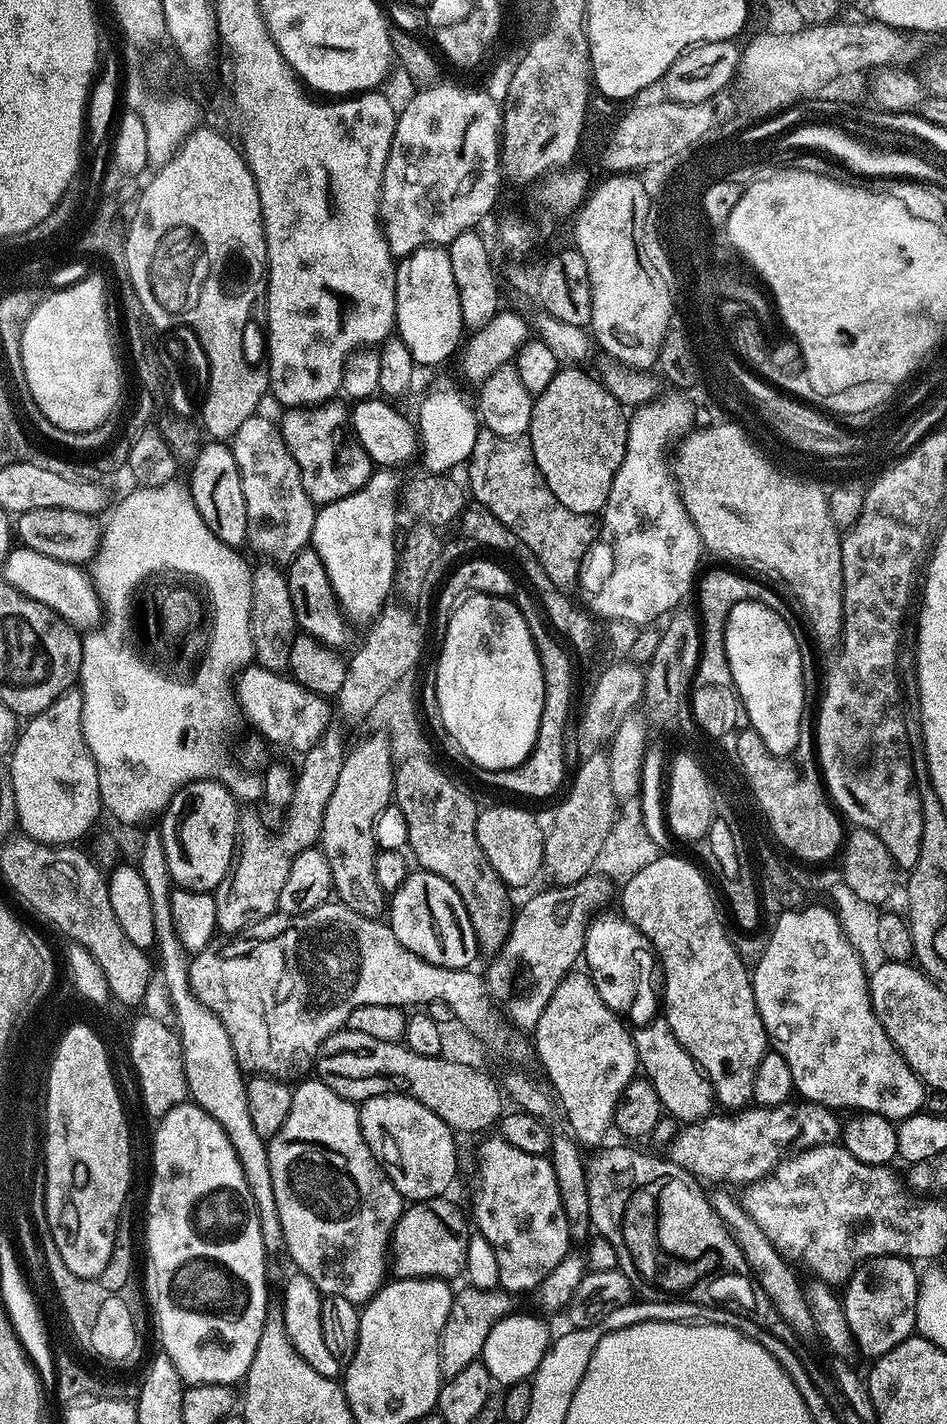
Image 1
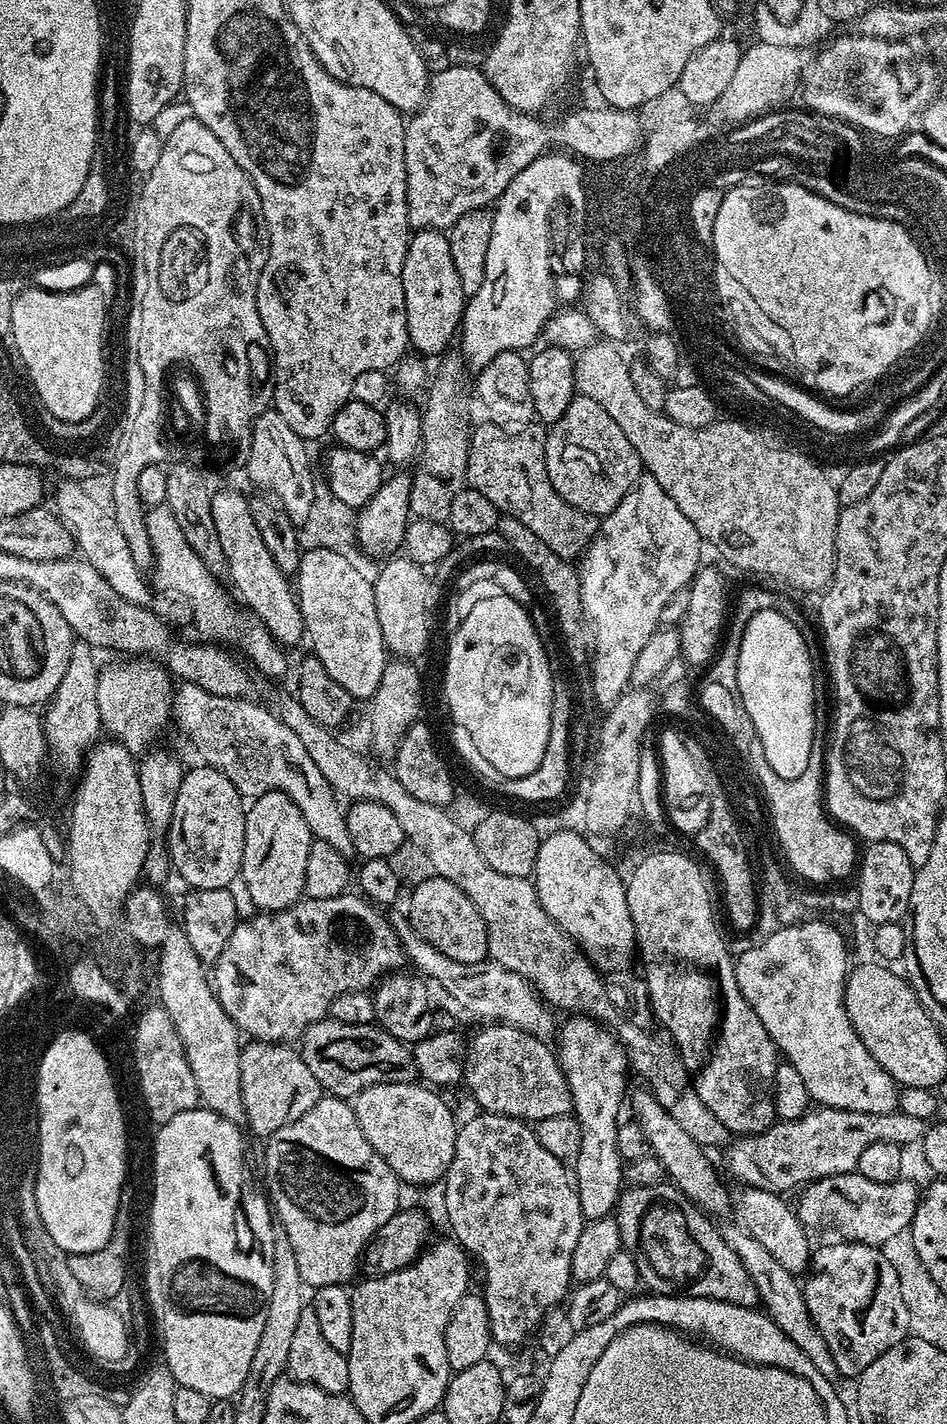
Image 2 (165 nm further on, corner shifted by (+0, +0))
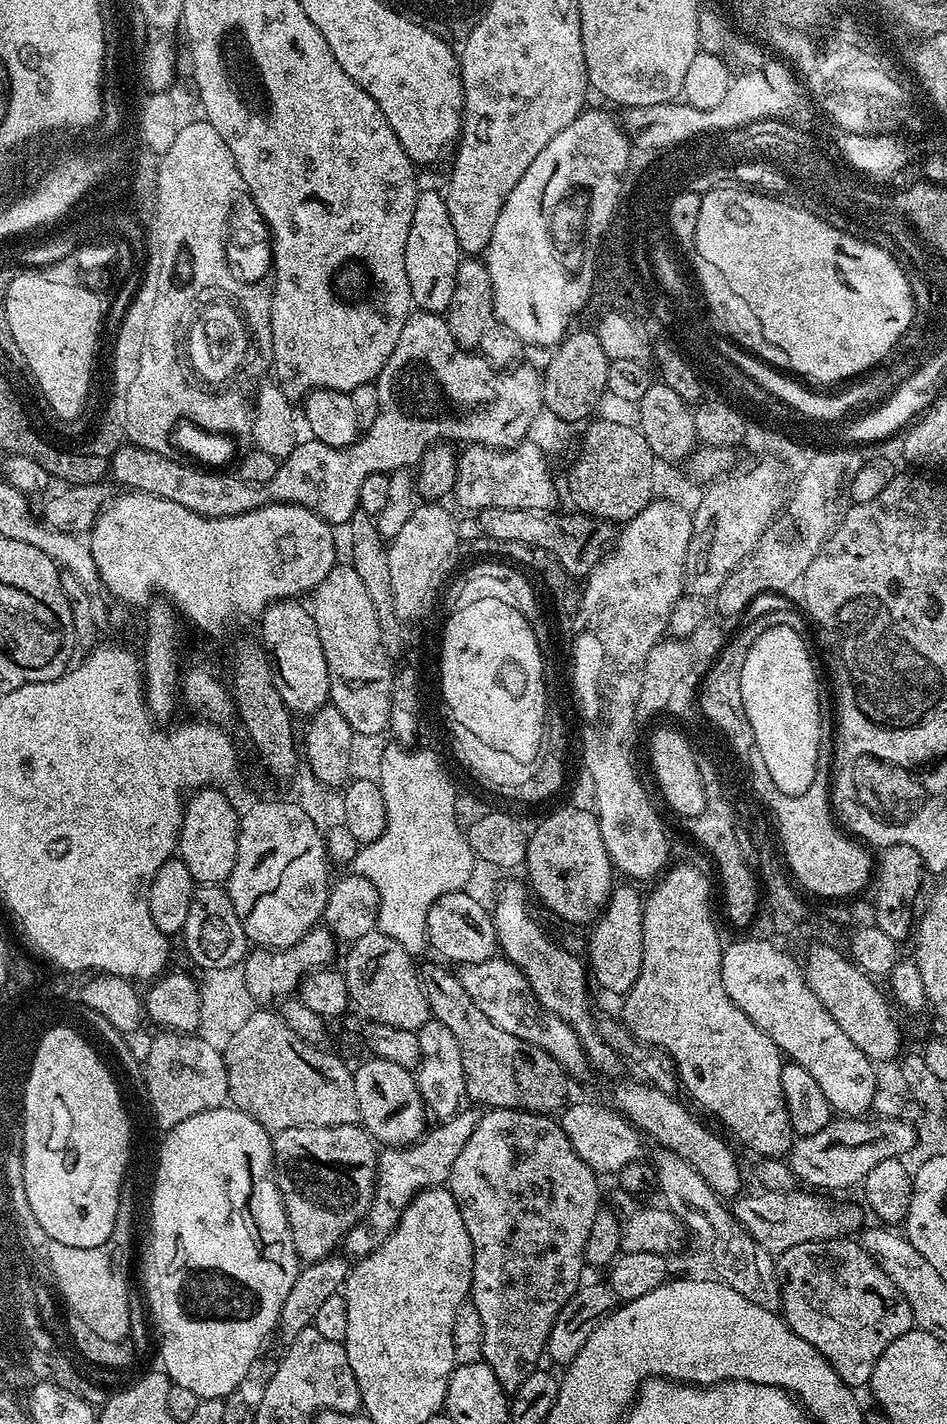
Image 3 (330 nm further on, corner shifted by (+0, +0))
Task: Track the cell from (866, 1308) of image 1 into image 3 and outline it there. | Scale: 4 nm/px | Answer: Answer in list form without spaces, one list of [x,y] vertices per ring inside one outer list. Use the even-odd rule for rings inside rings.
[[[852,1238],[802,1242],[802,1246],[790,1246],[790,1250],[779,1253],[775,1257],[775,1261],[776,1277],[780,1287],[780,1306],[784,1321],[792,1327],[794,1334],[798,1334],[798,1338],[806,1338],[806,1342],[810,1342],[810,1346],[817,1348],[827,1358],[830,1366],[840,1375],[842,1382],[848,1384],[849,1388],[860,1390],[863,1384],[865,1387],[872,1379],[872,1371],[882,1354],[882,1350],[886,1350],[886,1346],[890,1346],[890,1342],[894,1342],[894,1338],[902,1338],[902,1334],[906,1334],[914,1326],[910,1302],[906,1302],[906,1298],[902,1298],[902,1290],[898,1290],[898,1286],[894,1286],[894,1282],[890,1282],[886,1270],[882,1270],[882,1266],[878,1266],[878,1262],[874,1262],[872,1255],[864,1249],[863,1243],[856,1241],[855,1244]]]

